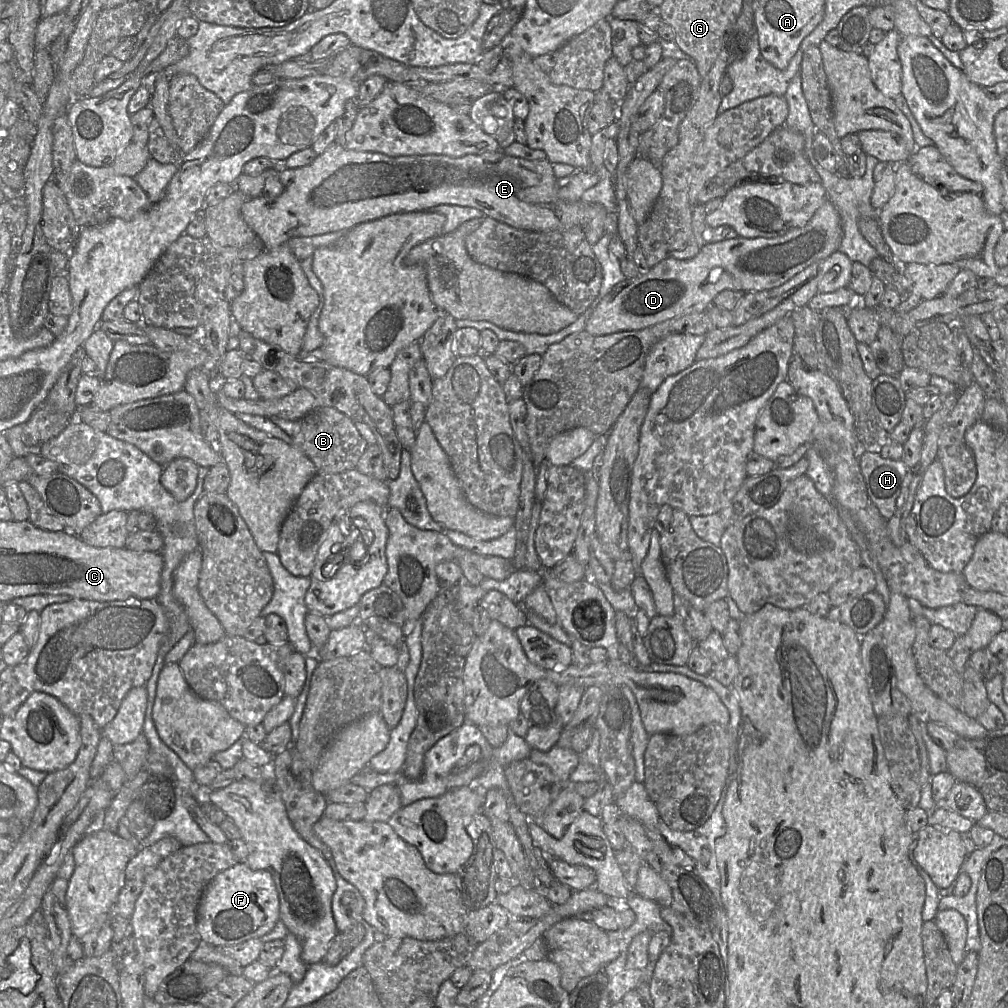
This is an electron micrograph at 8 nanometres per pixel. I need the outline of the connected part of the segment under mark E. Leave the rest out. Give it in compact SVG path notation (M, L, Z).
M332 143L322 154L318 155L314 161L308 166L297 169L283 169L278 171L278 178L284 186L283 193L275 200L268 200L264 197L256 197L247 200L241 209L243 219L247 225L255 232L266 250L274 250L296 237L312 237L324 235L337 231L348 231L349 229L360 225L362 223L379 220L381 218L408 212L423 212L428 211L432 207L438 205L456 205L462 207L470 207L480 211L485 217L489 217L496 221L507 224L511 227L533 231L546 232L554 230L566 230L574 226L583 228L593 217L593 207L589 203L582 201L566 202L558 197L557 193L557 179L554 175L553 164L549 160L526 160L523 158L507 156L502 150L496 152L486 152L482 154L470 154L461 157L449 157L445 155L424 155L424 156L399 156L390 157L385 154L376 152L355 152L347 150L339 144Z

